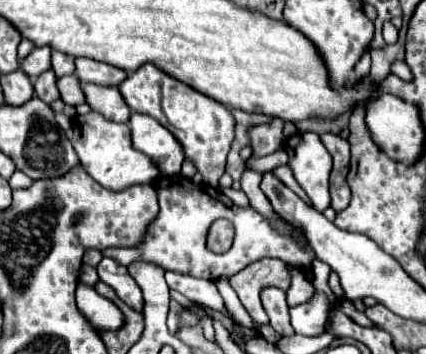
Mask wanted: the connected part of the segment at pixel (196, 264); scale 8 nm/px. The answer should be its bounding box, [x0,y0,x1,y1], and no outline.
[103,175,313,279]

